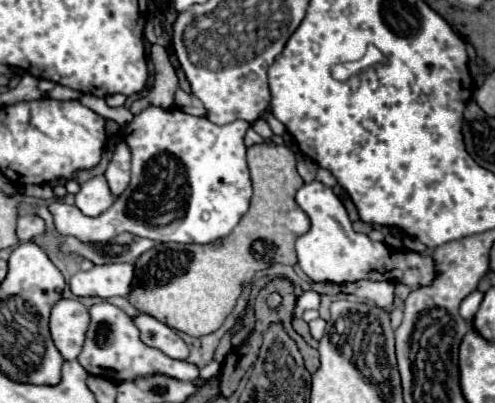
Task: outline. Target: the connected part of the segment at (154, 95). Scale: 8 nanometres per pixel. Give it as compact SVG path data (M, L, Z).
M155 44L151 48L151 60L155 64L153 88L149 90L147 96L143 96L143 98L139 98L131 104L133 114L141 114L151 104L157 104L161 108L173 108L173 96L175 96L175 90L179 86L175 68L171 66L165 48L159 46L159 44Z

